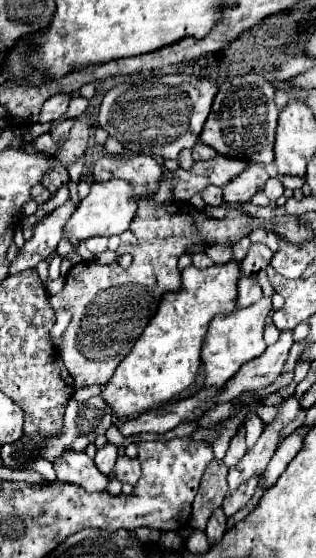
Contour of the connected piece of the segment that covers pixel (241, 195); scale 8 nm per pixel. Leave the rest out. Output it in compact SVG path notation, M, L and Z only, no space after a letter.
M249 165L237 179L229 181L223 187L223 199L231 203L247 203L251 197L259 191L263 191L269 175L265 171L265 165Z

